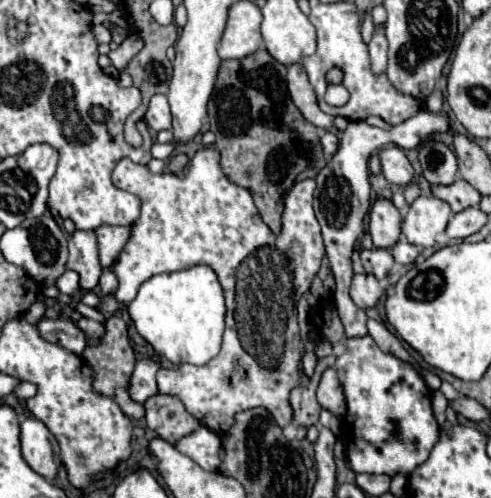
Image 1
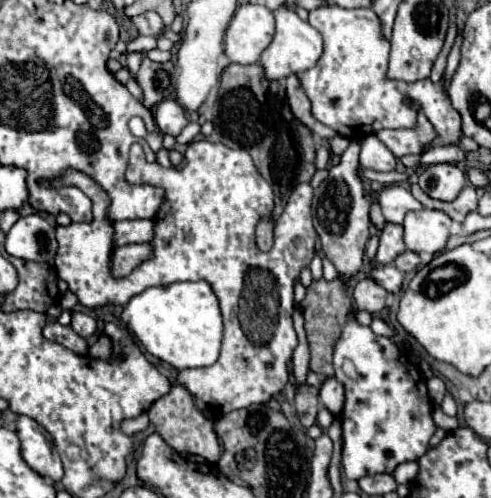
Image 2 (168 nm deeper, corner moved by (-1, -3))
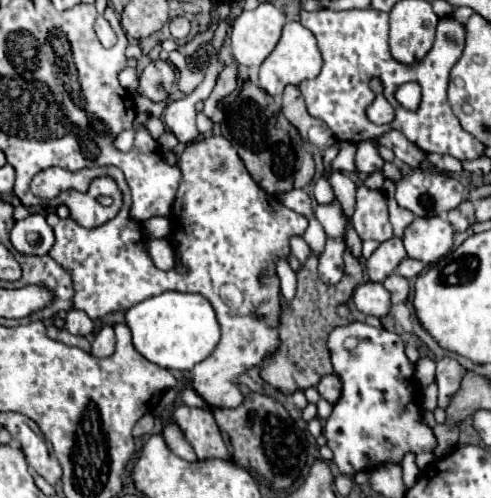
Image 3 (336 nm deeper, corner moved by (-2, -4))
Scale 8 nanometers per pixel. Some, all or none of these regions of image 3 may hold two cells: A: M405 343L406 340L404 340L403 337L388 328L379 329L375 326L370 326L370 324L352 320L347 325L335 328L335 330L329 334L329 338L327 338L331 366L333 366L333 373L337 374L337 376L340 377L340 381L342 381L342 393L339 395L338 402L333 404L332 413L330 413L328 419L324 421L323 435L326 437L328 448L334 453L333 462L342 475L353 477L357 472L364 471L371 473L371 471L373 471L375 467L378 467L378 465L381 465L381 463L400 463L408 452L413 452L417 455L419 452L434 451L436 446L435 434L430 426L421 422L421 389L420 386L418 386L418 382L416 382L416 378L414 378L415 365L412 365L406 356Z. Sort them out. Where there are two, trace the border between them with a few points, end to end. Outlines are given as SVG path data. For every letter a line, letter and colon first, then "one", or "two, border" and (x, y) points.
A: one

